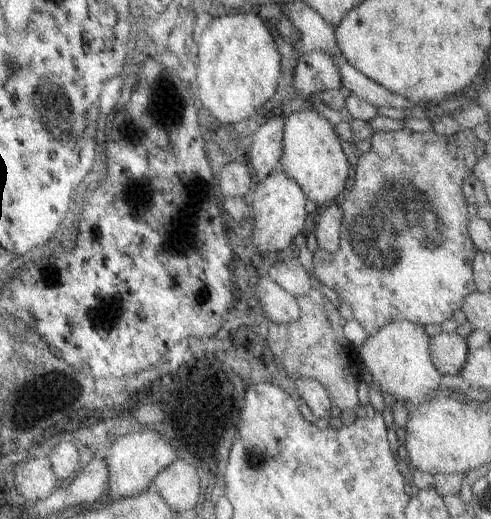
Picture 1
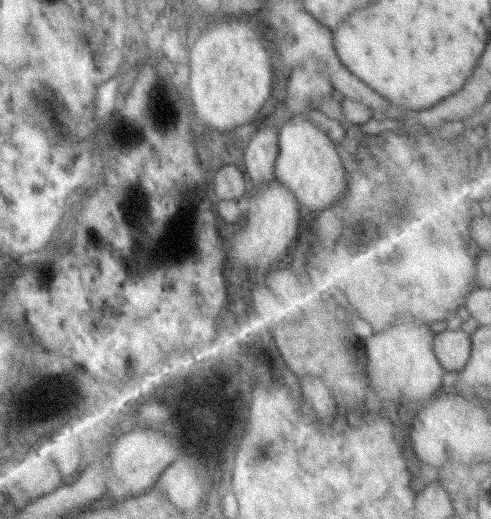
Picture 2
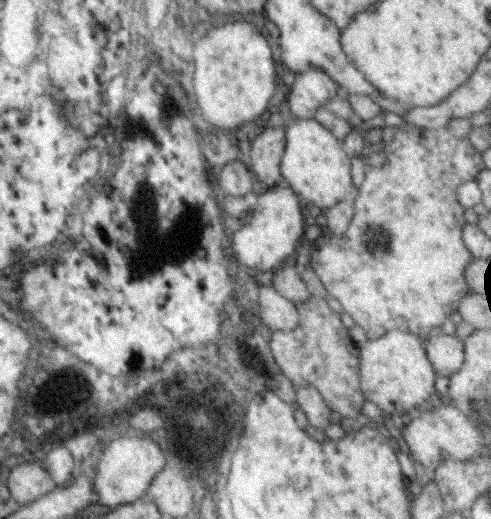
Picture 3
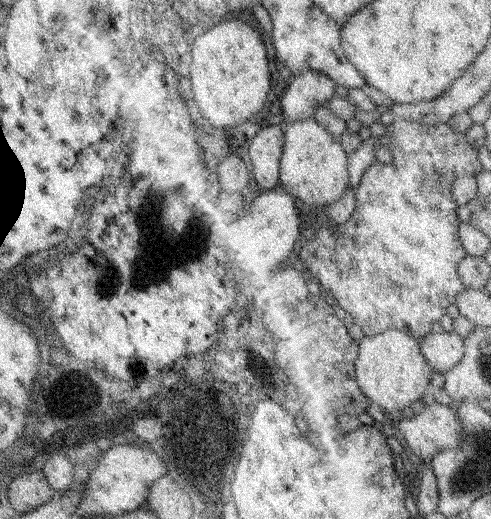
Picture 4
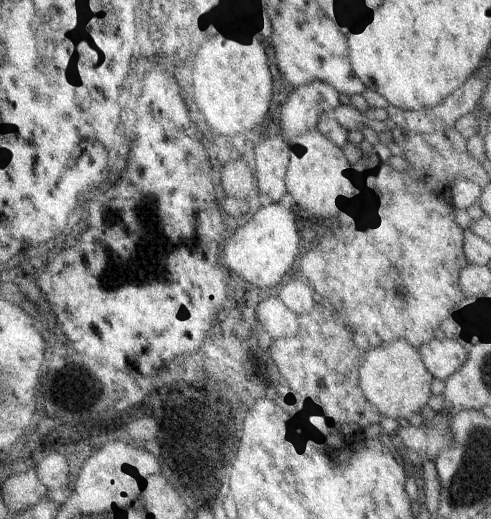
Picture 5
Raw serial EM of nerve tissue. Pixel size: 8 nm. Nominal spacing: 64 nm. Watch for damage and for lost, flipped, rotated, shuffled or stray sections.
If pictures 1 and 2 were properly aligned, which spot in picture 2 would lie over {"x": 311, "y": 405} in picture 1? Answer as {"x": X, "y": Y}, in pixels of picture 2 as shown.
{"x": 317, "y": 401}

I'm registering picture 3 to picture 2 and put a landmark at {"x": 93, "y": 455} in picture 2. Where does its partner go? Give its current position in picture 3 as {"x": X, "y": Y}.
{"x": 87, "y": 459}

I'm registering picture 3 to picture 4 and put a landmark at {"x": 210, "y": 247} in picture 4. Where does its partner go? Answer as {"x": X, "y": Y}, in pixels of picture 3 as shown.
{"x": 206, "y": 242}

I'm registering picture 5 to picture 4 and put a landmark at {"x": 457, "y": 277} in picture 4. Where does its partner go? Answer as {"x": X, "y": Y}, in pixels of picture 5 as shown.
{"x": 460, "y": 282}

